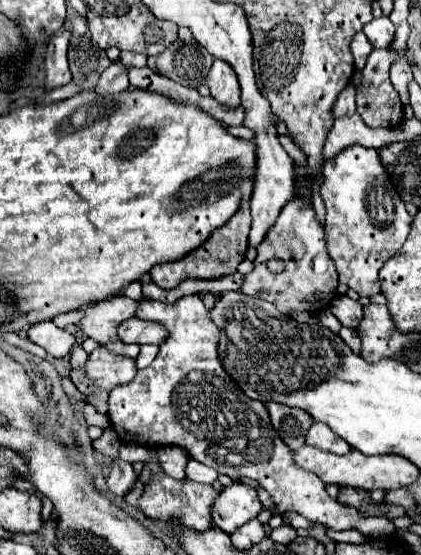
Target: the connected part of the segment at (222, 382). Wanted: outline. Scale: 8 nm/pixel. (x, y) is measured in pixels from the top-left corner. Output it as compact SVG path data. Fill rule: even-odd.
M186 295L180 297L176 303L166 305L160 301L140 301L136 309L136 317L146 321L156 321L168 329L168 341L160 345L160 351L150 367L136 373L134 381L128 385L120 385L112 389L108 405L108 417L114 427L114 431L120 435L126 443L140 443L146 447L164 447L164 445L178 445L190 453L192 459L216 469L222 475L228 475L230 479L250 477L260 487L268 491L268 495L274 501L274 509L280 513L296 511L308 521L322 523L330 529L342 531L342 529L358 529L364 537L386 537L396 531L394 521L386 517L368 517L360 515L354 507L344 507L336 499L332 499L324 483L306 469L300 469L294 465L294 453L284 445L280 435L272 429L270 417L266 407L260 401L254 401L242 393L238 385L224 373L224 367L218 357L218 329L210 319L208 309L204 307L202 299L198 295Z

